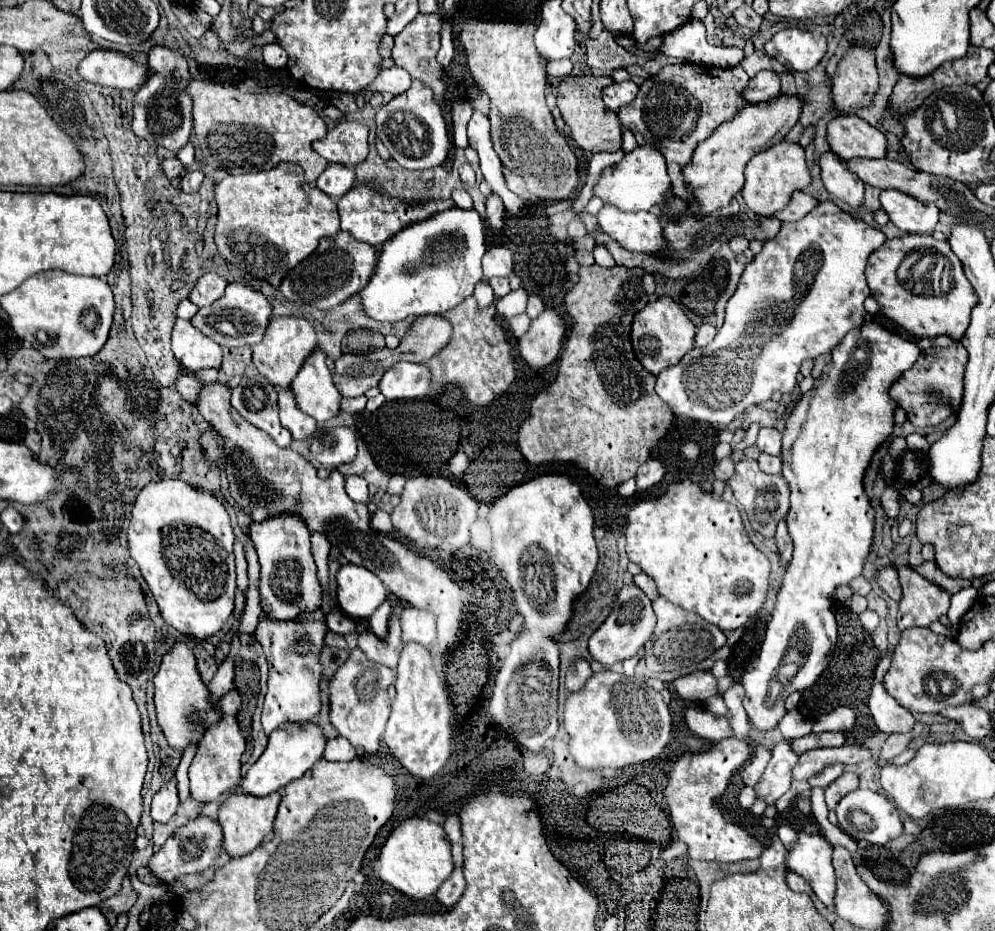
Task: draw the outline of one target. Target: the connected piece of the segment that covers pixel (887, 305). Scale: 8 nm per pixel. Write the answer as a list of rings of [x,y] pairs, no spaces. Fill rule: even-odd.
[[[906,233],[896,239],[886,239],[866,263],[866,281],[872,297],[880,305],[880,313],[910,335],[924,339],[942,335],[962,339],[970,325],[970,311],[978,303],[978,295],[948,241],[936,241],[930,235]]]

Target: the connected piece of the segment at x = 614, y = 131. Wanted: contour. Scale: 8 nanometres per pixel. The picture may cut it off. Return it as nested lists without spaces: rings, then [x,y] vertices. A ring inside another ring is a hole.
[[[566,77],[558,87],[558,109],[570,127],[572,139],[584,151],[598,153],[598,151],[618,151],[622,149],[622,129],[618,115],[608,111],[602,101],[602,87],[612,83],[610,77]]]

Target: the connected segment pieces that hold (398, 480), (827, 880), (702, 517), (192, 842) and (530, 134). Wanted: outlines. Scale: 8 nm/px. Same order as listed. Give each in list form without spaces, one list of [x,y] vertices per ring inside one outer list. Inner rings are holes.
[[[394,474],[391,478],[391,480],[389,481],[388,487],[387,487],[387,492],[390,495],[398,495],[402,492],[405,482],[407,480],[407,476],[406,475],[402,475],[402,474]]]
[[[798,831],[798,839],[786,853],[786,867],[802,875],[828,909],[834,907],[836,875],[832,867],[832,847],[822,835]]]
[[[674,483],[660,499],[646,499],[636,503],[628,513],[624,535],[630,561],[656,581],[662,597],[686,611],[698,613],[722,631],[742,627],[750,617],[756,615],[766,599],[770,563],[766,555],[762,555],[752,545],[748,533],[744,531],[738,507],[722,499],[714,499],[710,493],[702,491],[698,483]]]
[[[196,817],[194,821],[190,821],[184,827],[180,827],[164,843],[164,847],[148,859],[146,867],[150,869],[150,873],[156,879],[160,879],[166,885],[172,885],[182,875],[202,873],[204,869],[212,867],[216,863],[216,857],[218,857],[220,851],[222,851],[222,829],[218,827],[218,823],[208,819],[208,817]]]
[[[470,13],[468,21],[462,27],[460,41],[466,49],[468,69],[476,81],[476,85],[490,97],[490,123],[492,123],[492,143],[500,161],[518,173],[528,189],[544,201],[564,201],[570,199],[570,193],[578,185],[578,159],[574,151],[568,147],[566,139],[554,125],[554,117],[546,105],[544,89],[546,89],[546,71],[544,61],[540,59],[534,45],[536,25],[532,23],[516,23],[516,21],[494,21],[494,19],[478,19]]]

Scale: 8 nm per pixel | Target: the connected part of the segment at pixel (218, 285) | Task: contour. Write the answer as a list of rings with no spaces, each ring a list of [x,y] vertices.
[[[204,273],[196,287],[190,293],[190,301],[196,303],[198,307],[210,307],[216,299],[220,299],[220,295],[224,295],[228,281],[222,275],[216,273]]]

